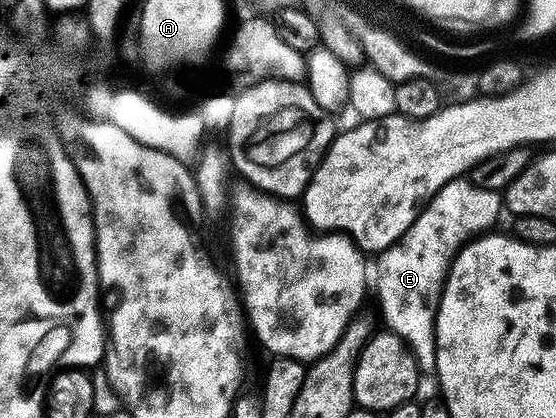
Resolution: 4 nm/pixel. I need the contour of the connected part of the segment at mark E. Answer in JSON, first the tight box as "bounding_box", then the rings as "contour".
{"bounding_box":[378,179,503,373],"contour":[[[470,179],[451,180],[419,209],[413,226],[393,246],[378,253],[379,308],[388,329],[400,336],[415,360],[420,373],[435,371],[435,315],[447,269],[468,240],[486,233],[503,212],[503,198],[496,189],[478,187]]]}

